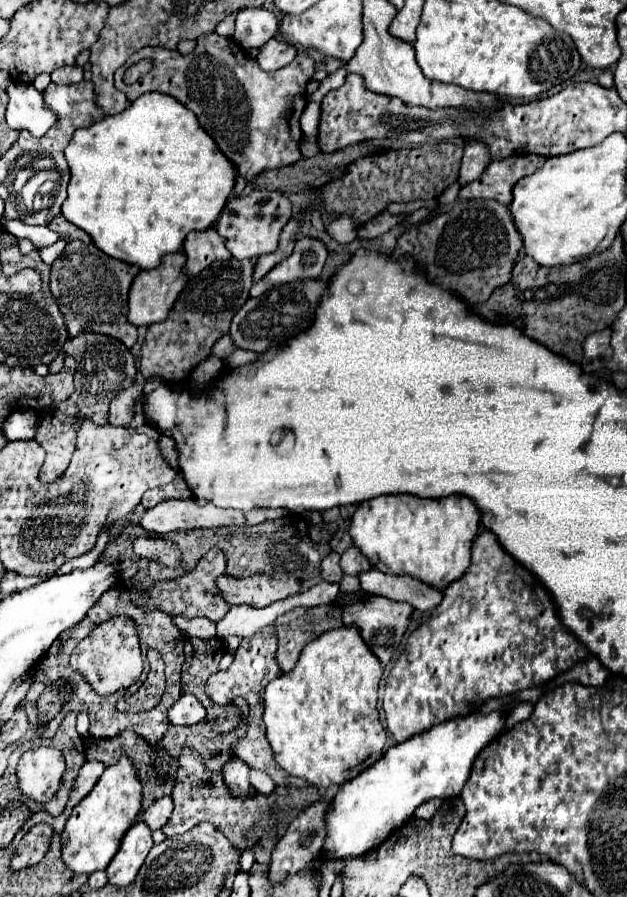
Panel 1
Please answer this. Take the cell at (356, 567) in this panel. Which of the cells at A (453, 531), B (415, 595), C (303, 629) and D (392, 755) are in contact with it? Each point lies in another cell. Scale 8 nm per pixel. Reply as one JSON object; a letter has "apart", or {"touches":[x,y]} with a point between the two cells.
{"A":{"touches":[363,553]},"B":{"touches":[364,571]},"C":"apart","D":"apart"}

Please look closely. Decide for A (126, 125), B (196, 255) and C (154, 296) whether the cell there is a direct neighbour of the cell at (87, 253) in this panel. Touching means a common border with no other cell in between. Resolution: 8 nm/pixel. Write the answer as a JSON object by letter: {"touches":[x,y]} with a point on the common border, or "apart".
{"A":{"touches":[114,258]},"B":"apart","C":{"touches":[127,301]}}

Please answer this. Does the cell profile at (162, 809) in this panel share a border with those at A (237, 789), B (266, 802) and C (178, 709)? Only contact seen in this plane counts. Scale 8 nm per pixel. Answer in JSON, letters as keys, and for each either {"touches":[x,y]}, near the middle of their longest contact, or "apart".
{"A":"apart","B":{"touches":[171,812]},"C":"apart"}

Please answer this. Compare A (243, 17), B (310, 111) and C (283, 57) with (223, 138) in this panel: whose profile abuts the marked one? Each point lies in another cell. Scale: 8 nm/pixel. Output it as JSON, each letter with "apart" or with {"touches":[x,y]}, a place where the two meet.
{"A":{"touches":[239,44]},"B":{"touches":[299,119]},"C":{"touches":[277,68]}}

